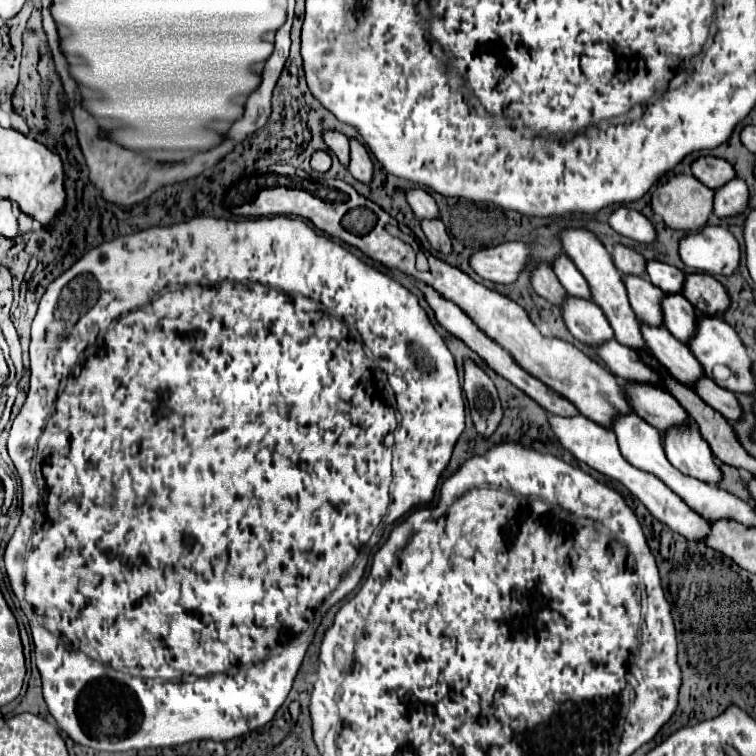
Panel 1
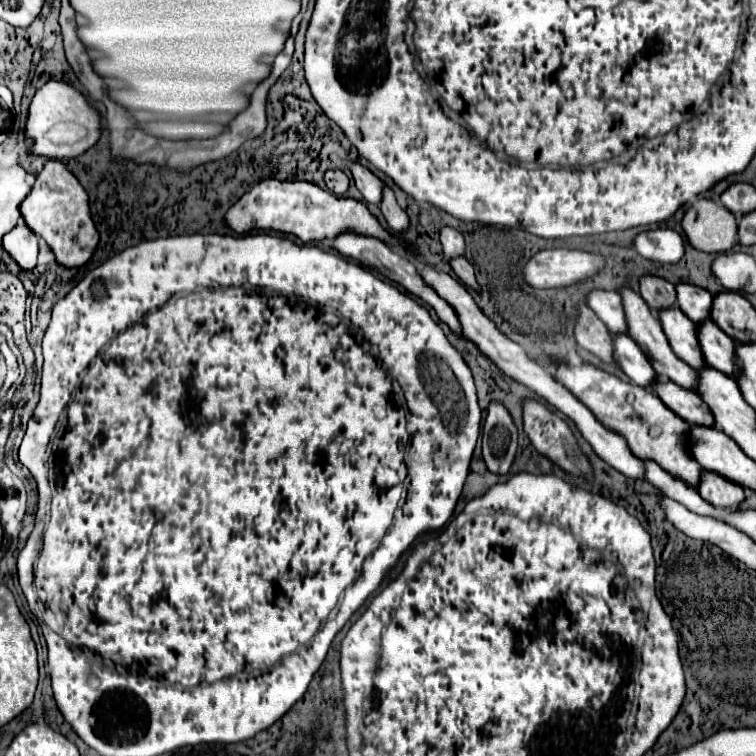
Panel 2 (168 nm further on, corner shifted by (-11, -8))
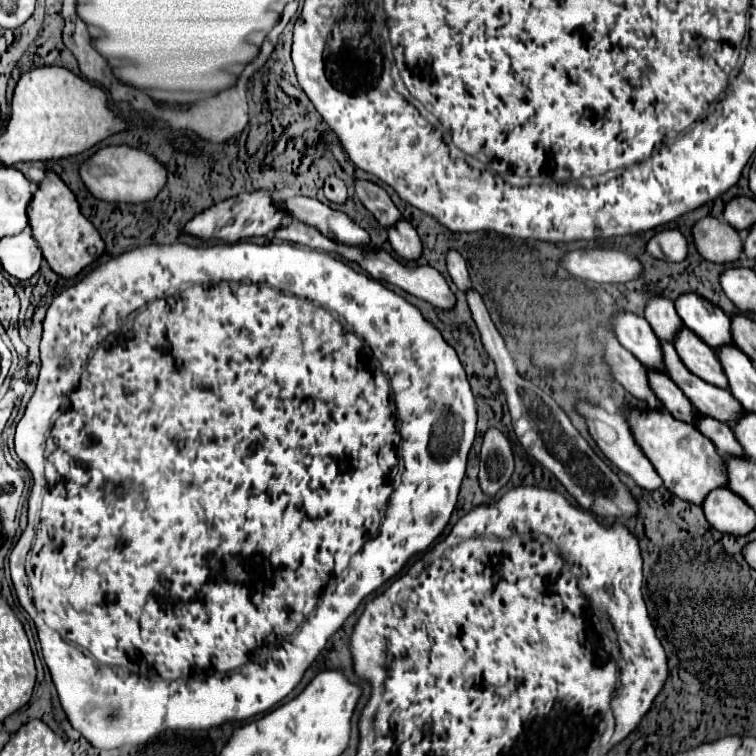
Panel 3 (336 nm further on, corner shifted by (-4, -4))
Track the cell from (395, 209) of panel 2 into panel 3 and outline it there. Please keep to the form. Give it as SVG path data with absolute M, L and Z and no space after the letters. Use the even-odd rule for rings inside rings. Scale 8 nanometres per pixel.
M401 220L389 228L389 242L393 250L405 260L417 260L421 256L421 240L407 220Z

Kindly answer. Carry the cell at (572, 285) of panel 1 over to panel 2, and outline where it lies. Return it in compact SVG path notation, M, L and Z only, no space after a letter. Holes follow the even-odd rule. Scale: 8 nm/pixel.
M590 290L586 294L586 304L594 310L594 314L608 326L610 332L622 332L626 334L626 320L624 320L624 308L620 302L618 292L610 290Z

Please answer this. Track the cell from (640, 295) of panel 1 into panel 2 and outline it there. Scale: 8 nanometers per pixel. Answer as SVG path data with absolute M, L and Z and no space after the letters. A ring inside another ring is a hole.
M678 306L662 308L656 314L670 342L670 348L676 352L676 356L680 356L680 360L690 364L692 368L704 366L706 362L702 358L702 352L696 340L696 324L692 324L692 320L688 320L688 316L684 316L684 312L680 312Z

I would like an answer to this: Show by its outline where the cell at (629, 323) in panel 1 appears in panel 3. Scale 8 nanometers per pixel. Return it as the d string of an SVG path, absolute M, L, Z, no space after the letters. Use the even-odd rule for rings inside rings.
M661 342L661 348L669 378L683 390L683 394L691 400L697 412L705 412L705 416L713 416L715 420L723 420L725 424L741 416L741 404L737 404L737 400L729 390L721 390L693 376L679 360L673 344Z

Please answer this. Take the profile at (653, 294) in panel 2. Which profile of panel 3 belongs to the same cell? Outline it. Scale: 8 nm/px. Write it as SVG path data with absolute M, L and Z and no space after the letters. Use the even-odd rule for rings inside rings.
M663 296L651 298L645 308L645 320L651 324L659 340L673 342L677 332L683 328L681 318L675 312L675 304Z

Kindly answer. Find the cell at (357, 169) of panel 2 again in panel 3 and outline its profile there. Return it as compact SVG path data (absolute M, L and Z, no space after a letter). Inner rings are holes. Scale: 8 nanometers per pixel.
M357 180L355 182L355 194L363 202L363 206L377 218L377 222L383 228L391 228L403 218L399 208L387 196L387 192L381 186L373 184L373 182Z

